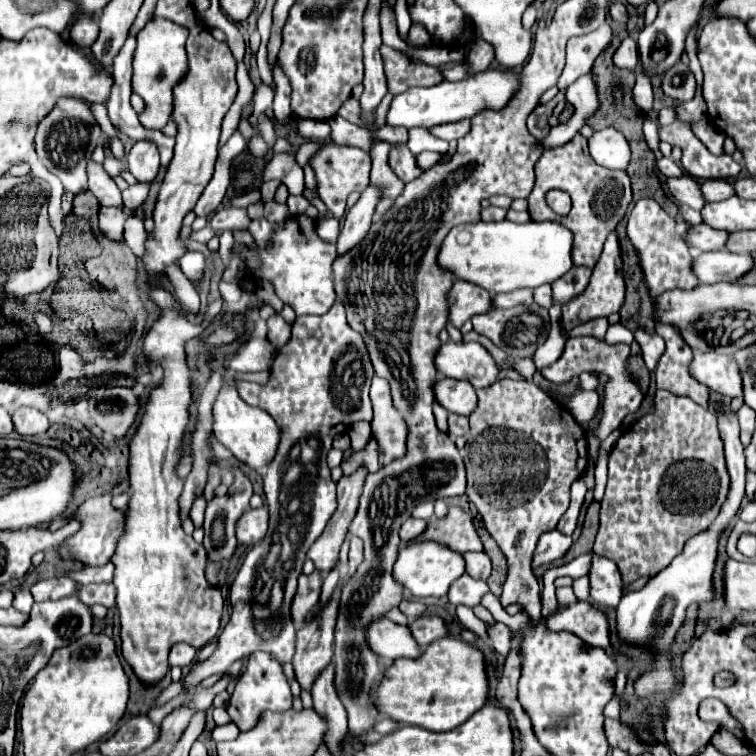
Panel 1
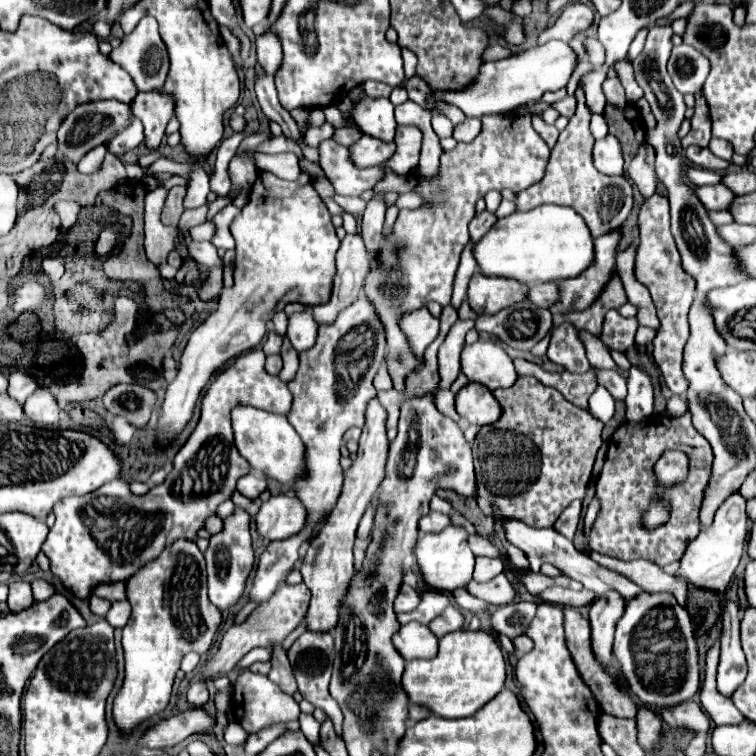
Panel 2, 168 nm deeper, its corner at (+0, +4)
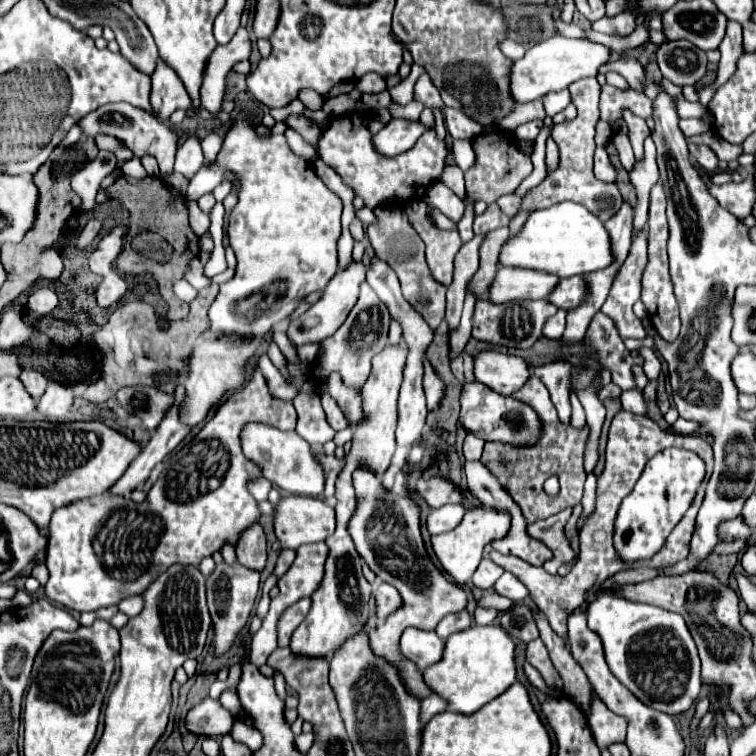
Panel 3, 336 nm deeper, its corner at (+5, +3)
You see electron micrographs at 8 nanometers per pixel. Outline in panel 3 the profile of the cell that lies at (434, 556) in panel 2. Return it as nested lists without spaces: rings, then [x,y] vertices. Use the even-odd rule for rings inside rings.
[[[477,507],[477,509],[469,509],[465,513],[465,517],[461,519],[461,523],[453,531],[433,535],[431,537],[431,547],[433,547],[433,553],[435,553],[437,561],[441,563],[443,571],[449,573],[457,585],[467,585],[471,575],[475,573],[481,557],[483,557],[485,545],[491,543],[493,539],[505,537],[507,529],[509,529],[507,513],[495,513],[493,509]]]

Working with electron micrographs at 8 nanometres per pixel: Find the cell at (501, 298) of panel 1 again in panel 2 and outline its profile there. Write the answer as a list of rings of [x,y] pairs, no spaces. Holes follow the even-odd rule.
[[[546,282],[546,284],[538,284],[532,286],[528,290],[528,298],[542,308],[550,308],[552,304],[556,304],[556,300],[560,298],[560,286],[556,282]]]

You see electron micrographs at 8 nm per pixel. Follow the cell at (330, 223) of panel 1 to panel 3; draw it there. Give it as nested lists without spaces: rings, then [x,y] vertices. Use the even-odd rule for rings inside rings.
[[[343,229],[339,237],[339,267],[343,267],[351,259],[351,249],[353,249],[353,237],[349,229]]]

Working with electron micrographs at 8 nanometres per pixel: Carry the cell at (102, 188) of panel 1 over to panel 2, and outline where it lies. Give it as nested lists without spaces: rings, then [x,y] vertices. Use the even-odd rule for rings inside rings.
[[[96,146],[96,148],[92,148],[92,150],[90,150],[88,154],[84,154],[82,160],[78,162],[78,170],[84,172],[84,174],[92,174],[92,172],[96,172],[96,170],[100,168],[100,164],[102,164],[104,154],[106,154],[106,148],[104,148],[104,146]]]

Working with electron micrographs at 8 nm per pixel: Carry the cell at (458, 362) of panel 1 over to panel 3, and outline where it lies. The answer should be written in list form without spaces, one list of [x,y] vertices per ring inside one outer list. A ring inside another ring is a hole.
[[[481,351],[473,363],[473,375],[479,383],[491,387],[501,395],[511,395],[527,381],[527,361],[515,355],[503,355],[497,351]]]

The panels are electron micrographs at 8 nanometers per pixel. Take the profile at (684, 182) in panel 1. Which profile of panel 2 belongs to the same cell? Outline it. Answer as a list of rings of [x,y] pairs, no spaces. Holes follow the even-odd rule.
[[[724,184],[700,186],[700,188],[696,188],[696,194],[708,210],[730,210],[732,200],[736,198],[736,194]]]

